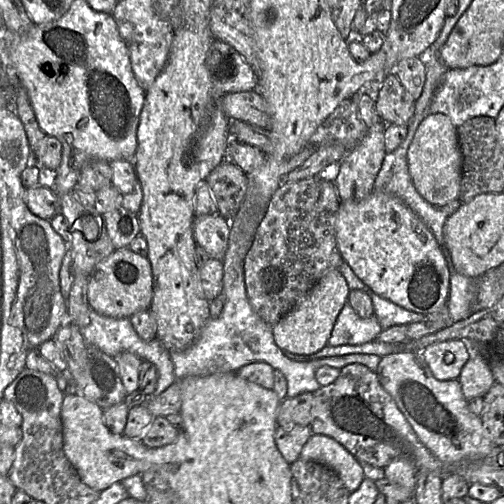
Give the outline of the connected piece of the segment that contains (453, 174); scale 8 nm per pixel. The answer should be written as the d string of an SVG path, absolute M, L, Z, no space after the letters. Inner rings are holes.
M430 113L420 122L407 151L408 171L417 192L432 205L458 200L462 155L455 126L448 116Z

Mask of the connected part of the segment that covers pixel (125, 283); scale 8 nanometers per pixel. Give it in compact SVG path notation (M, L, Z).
M129 248L115 250L112 254L100 261L88 276L87 298L89 306L98 314L111 318L130 318L135 313L148 310L153 297L153 276L149 260Z

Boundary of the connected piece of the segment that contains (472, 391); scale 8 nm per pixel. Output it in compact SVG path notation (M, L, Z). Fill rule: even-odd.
M470 348L469 359L460 371L458 382L466 400L477 396L483 398L494 384L488 361L476 348Z

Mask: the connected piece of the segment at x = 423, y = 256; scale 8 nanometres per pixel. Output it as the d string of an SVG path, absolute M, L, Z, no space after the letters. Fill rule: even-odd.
M373 191L361 201L340 202L335 231L342 259L377 295L424 315L447 305L450 273L441 247L427 225L397 197Z

